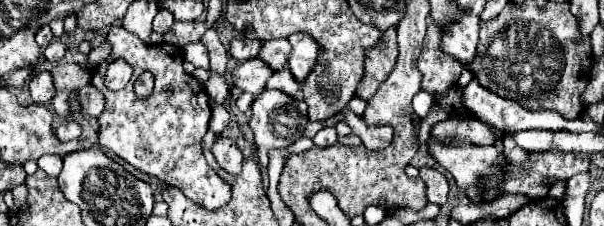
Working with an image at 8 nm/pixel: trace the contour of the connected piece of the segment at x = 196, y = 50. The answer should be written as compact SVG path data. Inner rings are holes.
M200 41L184 47L184 59L190 61L194 67L208 69L208 51L206 51L206 47Z

